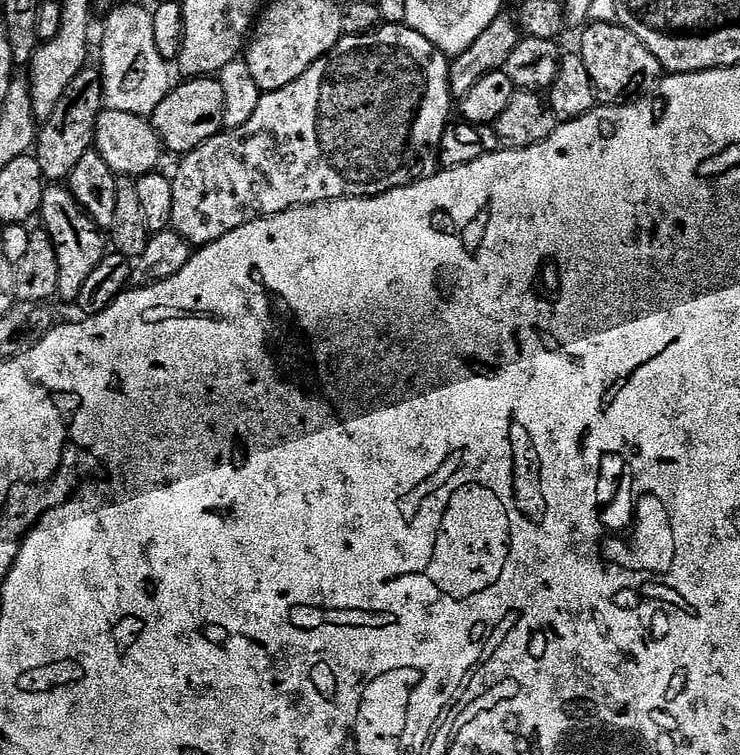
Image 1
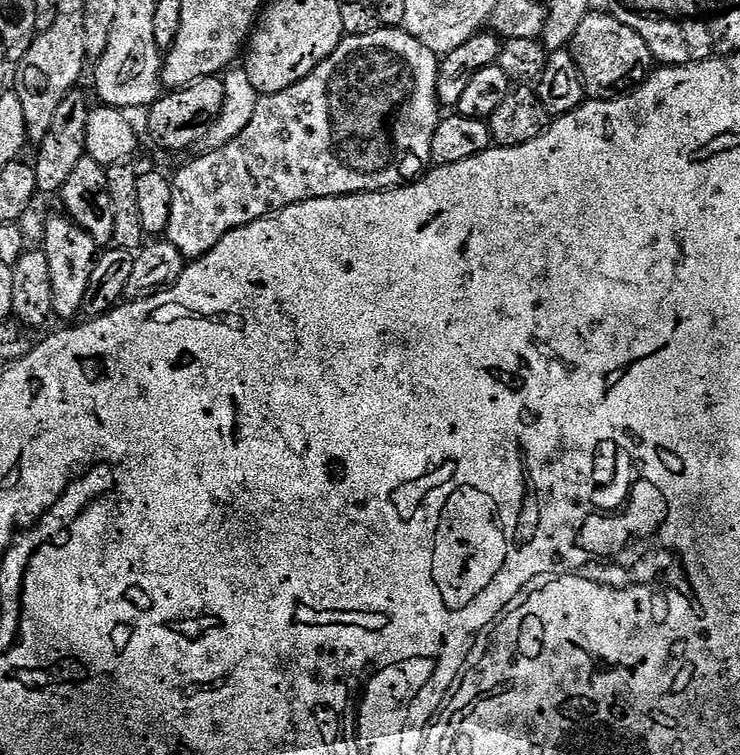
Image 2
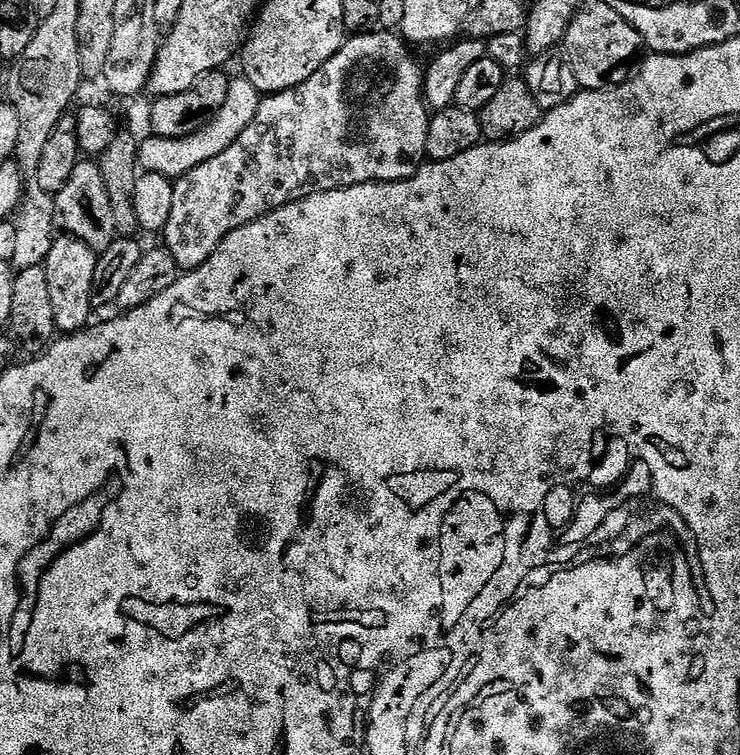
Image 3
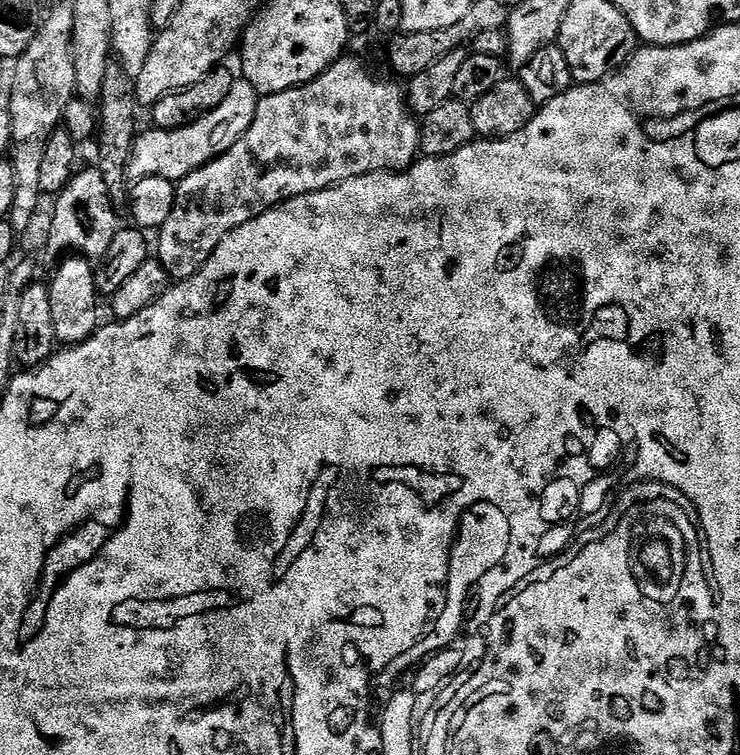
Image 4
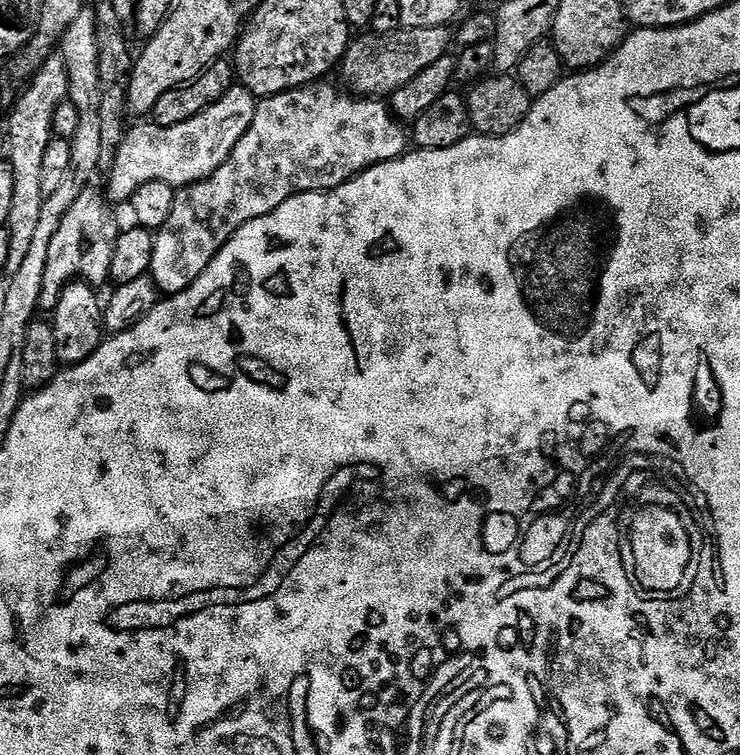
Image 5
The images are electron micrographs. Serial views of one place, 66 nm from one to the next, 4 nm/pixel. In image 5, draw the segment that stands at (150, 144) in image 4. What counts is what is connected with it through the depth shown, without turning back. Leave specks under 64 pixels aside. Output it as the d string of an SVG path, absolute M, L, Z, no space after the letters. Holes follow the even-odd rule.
M234 84L222 99L180 124L164 128L153 122L132 127L125 133L115 162L109 169L107 199L113 204L129 203L142 184L152 180L175 190L207 180L223 166L234 146L249 130L256 113L256 100L243 85Z

